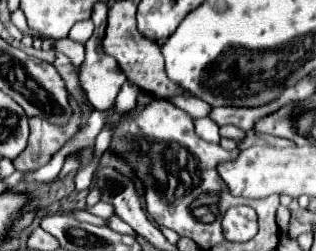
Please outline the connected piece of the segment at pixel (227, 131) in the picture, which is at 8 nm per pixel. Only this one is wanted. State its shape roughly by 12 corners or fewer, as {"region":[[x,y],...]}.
{"region":[[225,125],[221,137],[233,139],[235,143],[247,137],[247,131]]}

